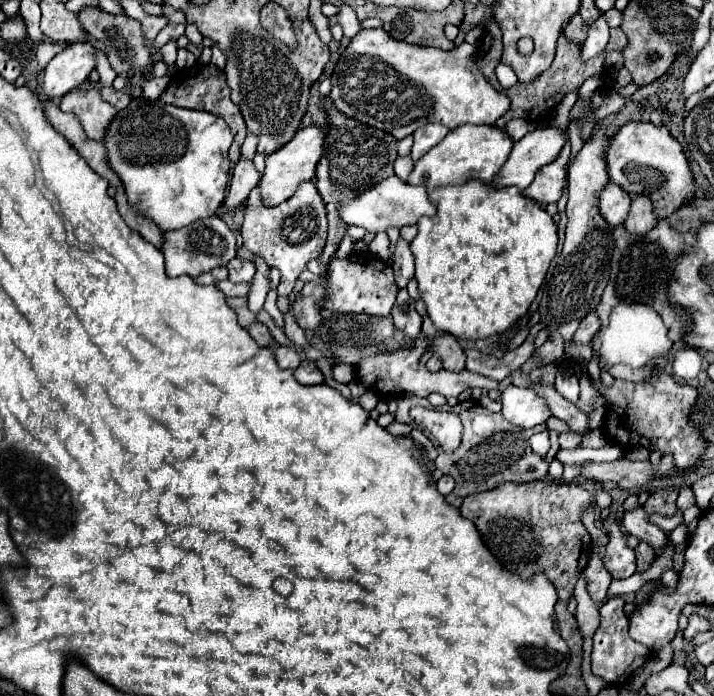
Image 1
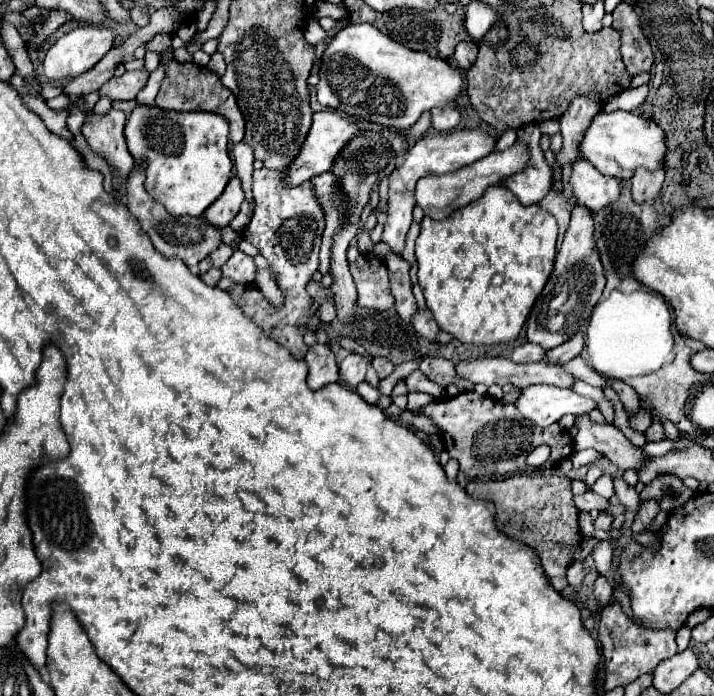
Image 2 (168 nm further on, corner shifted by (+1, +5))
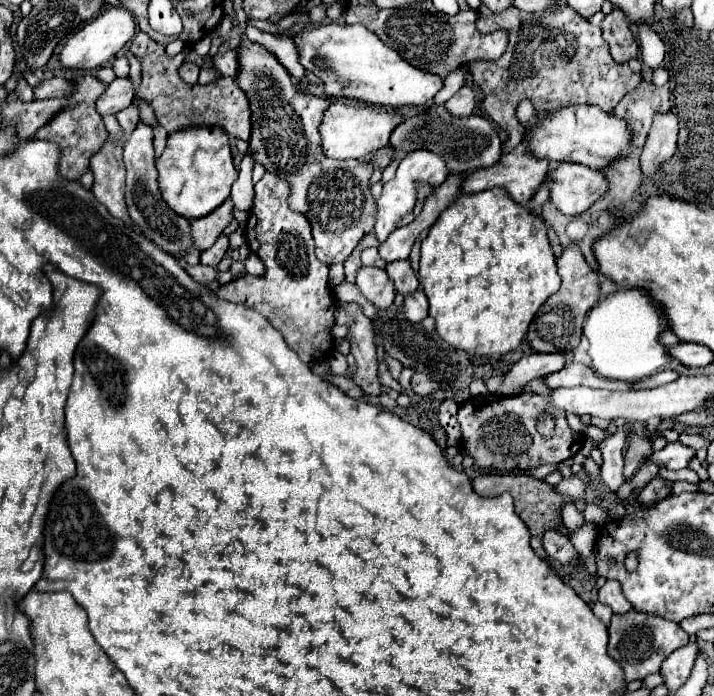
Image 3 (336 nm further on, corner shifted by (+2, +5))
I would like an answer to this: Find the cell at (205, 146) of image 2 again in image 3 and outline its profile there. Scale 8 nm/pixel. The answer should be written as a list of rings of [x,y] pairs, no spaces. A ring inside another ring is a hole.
[[[183,129],[167,139],[167,147],[157,161],[159,189],[165,203],[189,221],[215,211],[231,193],[231,185],[239,177],[233,165],[229,137],[223,129]]]

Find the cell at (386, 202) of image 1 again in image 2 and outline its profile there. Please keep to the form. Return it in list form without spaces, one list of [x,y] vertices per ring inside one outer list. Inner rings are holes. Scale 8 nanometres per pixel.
[[[516,141],[512,147],[504,149],[504,151],[494,151],[490,153],[488,157],[472,163],[470,167],[464,167],[464,169],[458,169],[450,175],[440,175],[440,177],[424,177],[416,183],[416,191],[414,191],[414,197],[416,197],[416,205],[424,209],[424,215],[432,217],[432,219],[446,219],[452,209],[458,209],[462,205],[468,205],[470,201],[482,197],[482,193],[492,187],[492,185],[498,185],[502,183],[504,179],[520,173],[526,169],[526,165],[530,163],[530,151],[528,147],[522,143],[522,141]]]

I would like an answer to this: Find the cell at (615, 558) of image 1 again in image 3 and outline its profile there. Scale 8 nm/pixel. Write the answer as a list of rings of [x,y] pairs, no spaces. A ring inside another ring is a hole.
[[[571,475],[571,477],[567,477],[567,479],[561,479],[561,481],[555,485],[555,489],[557,489],[559,495],[565,495],[565,497],[571,497],[571,499],[577,499],[579,493],[583,493],[585,483],[583,483],[579,477]]]

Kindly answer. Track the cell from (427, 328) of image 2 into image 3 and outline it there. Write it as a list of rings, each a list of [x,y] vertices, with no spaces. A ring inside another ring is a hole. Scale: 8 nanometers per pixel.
[[[417,289],[415,293],[407,295],[405,297],[405,303],[403,303],[403,311],[405,311],[405,317],[409,317],[409,321],[413,323],[419,323],[423,321],[429,313],[427,313],[427,297],[421,289]]]

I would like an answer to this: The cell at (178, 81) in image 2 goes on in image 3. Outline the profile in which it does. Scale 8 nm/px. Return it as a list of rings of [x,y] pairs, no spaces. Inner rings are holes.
[[[137,33],[131,41],[131,53],[141,59],[141,71],[143,71],[143,83],[137,91],[141,99],[145,99],[153,111],[157,121],[165,127],[165,131],[171,135],[175,131],[187,129],[187,127],[221,127],[225,133],[249,141],[251,137],[251,107],[245,91],[237,87],[237,83],[229,77],[221,77],[215,83],[209,85],[187,85],[179,77],[179,67],[186,55],[181,52],[176,56],[167,57],[165,47],[155,43],[149,35]]]

